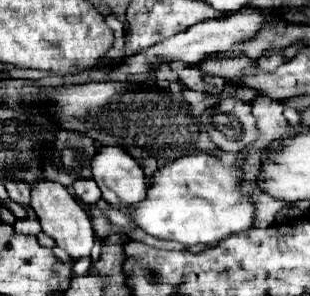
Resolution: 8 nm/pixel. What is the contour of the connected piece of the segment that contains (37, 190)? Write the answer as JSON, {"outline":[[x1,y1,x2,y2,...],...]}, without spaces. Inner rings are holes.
{"outline":[[45,179,35,181,35,183,31,183,31,203,29,205,33,207,43,233,53,237,57,247,65,249,71,255,71,259,77,261,91,253,91,247,95,243,95,231,91,227,87,213,81,209,81,205,69,193,67,187,63,187,61,183,55,183,55,181,45,181]]}

